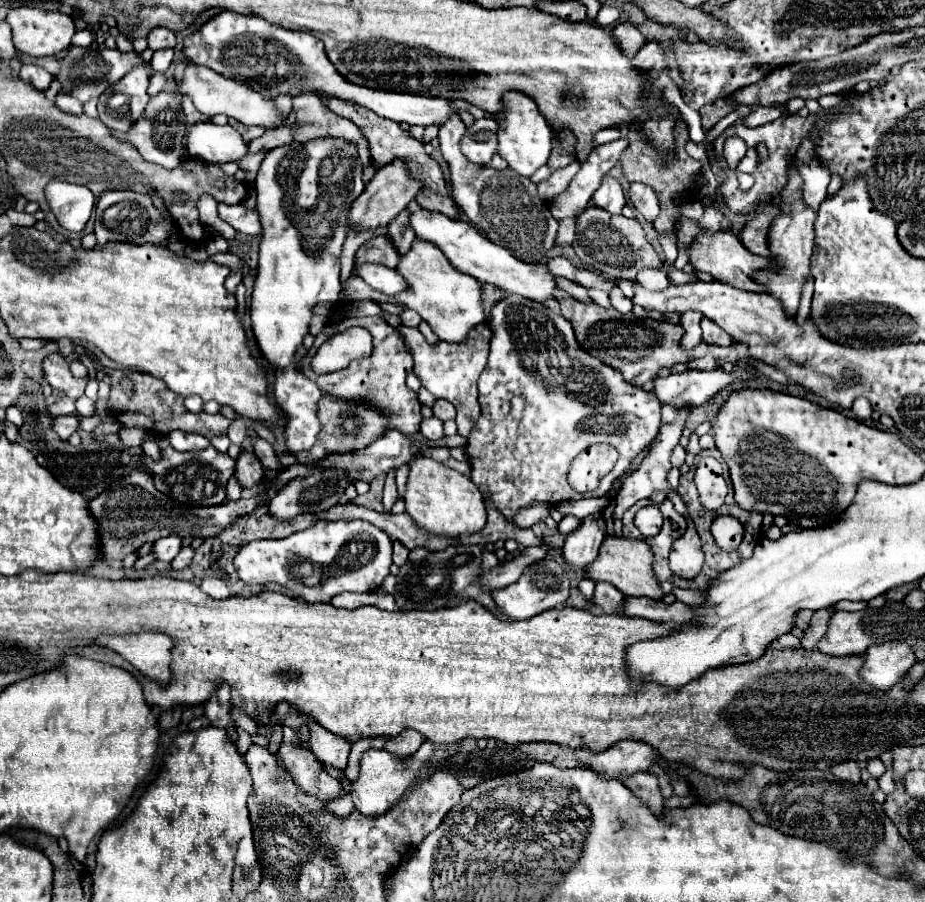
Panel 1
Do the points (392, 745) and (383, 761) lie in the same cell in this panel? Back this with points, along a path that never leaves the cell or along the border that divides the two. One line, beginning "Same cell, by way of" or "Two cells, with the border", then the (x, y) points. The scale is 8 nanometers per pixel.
Two cells, with the border (384, 749), (399, 758), (409, 757), (419, 749), (419, 746), (426, 739)

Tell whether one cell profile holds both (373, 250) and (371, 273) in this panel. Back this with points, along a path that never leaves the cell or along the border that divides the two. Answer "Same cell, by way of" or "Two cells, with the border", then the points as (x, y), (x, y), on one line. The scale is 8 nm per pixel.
Two cells, with the border (355, 266), (359, 267), (363, 264), (382, 264), (383, 266), (387, 266), (392, 270), (396, 269)

